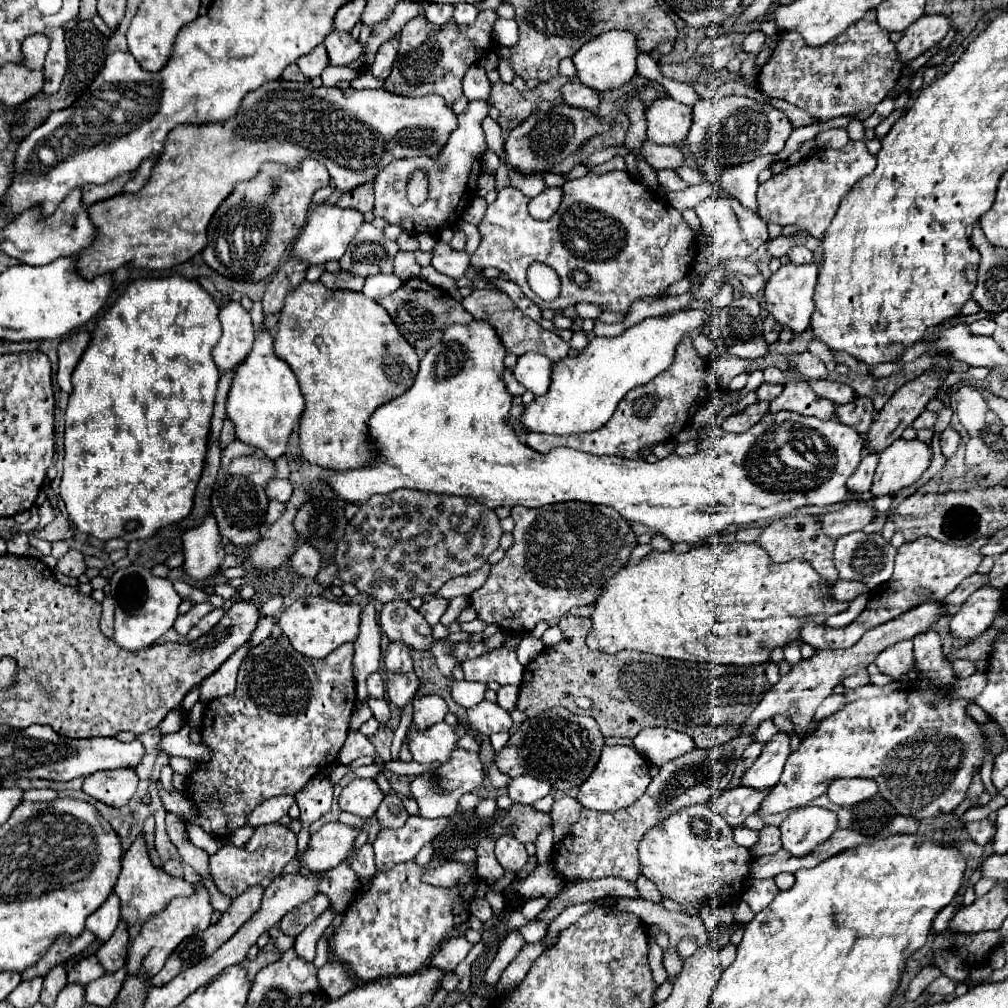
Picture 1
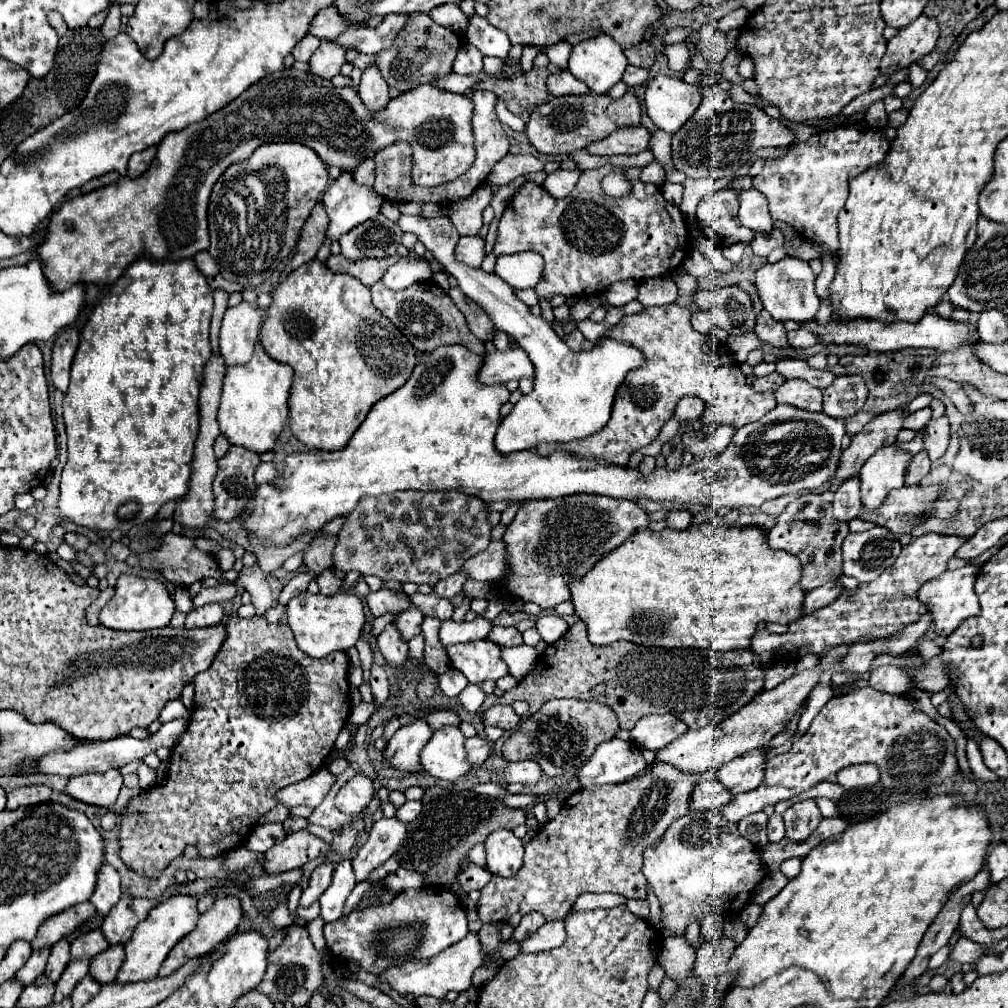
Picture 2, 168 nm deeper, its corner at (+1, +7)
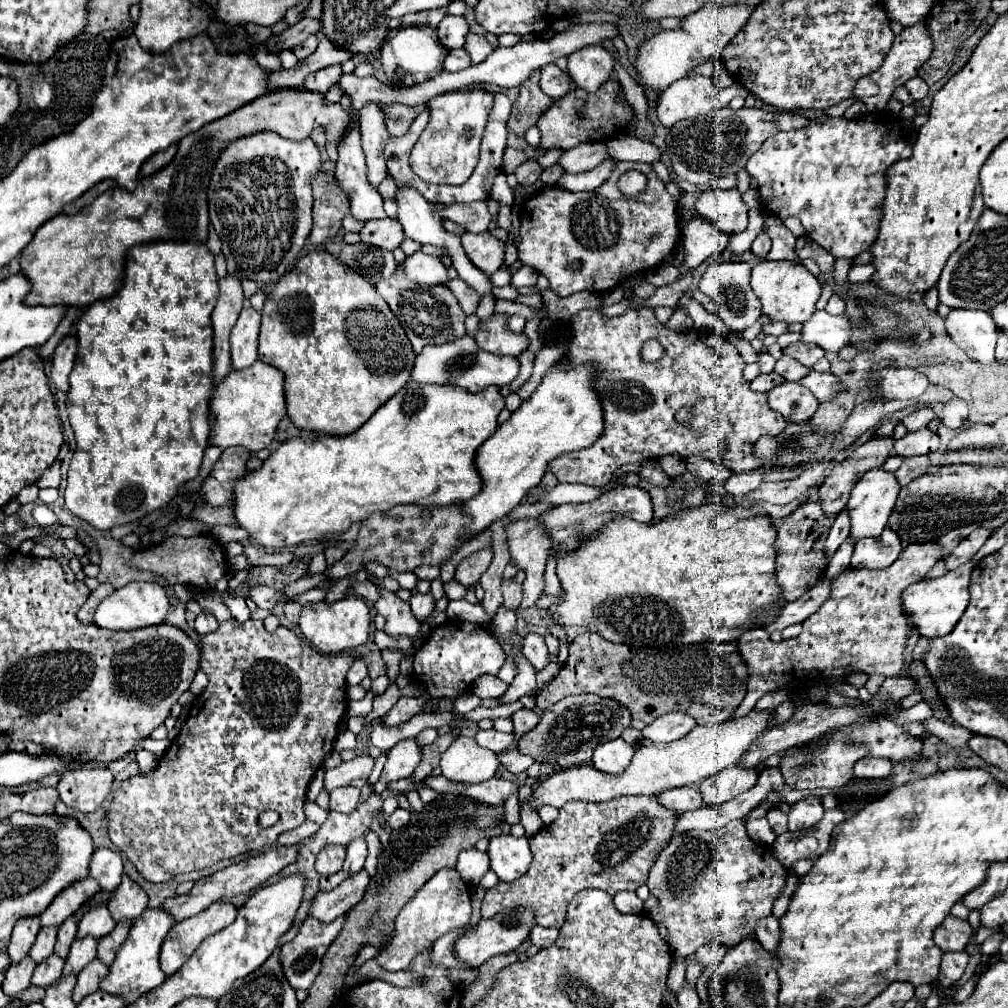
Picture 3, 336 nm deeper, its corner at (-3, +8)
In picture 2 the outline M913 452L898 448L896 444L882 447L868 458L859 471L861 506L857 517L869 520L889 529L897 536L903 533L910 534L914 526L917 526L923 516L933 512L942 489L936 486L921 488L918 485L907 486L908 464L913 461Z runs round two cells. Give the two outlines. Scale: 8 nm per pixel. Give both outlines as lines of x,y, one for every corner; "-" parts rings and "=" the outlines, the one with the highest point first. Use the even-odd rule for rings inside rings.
896,444
882,447
868,458
859,471
861,505
874,511
886,499
890,490
905,487
908,464
913,452
898,448
=
906,485
895,488
890,490
876,510
870,512
861,505
857,517
885,527
897,536
910,534
923,516
934,511
934,504
941,492
942,489
936,486
921,488
918,485

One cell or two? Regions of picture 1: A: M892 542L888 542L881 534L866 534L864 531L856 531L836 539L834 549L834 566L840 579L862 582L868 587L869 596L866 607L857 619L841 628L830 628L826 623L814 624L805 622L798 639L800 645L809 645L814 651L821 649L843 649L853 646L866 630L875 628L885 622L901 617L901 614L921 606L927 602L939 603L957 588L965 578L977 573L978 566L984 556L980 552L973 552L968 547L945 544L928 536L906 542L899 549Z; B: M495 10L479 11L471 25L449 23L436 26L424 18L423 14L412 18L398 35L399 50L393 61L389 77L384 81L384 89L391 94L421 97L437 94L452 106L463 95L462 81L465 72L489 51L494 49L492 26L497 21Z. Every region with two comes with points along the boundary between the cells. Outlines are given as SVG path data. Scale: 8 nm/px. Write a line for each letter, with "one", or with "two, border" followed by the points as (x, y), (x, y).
A: two, border (898, 549), (893, 560), (893, 571), (890, 577), (869, 592)
B: one

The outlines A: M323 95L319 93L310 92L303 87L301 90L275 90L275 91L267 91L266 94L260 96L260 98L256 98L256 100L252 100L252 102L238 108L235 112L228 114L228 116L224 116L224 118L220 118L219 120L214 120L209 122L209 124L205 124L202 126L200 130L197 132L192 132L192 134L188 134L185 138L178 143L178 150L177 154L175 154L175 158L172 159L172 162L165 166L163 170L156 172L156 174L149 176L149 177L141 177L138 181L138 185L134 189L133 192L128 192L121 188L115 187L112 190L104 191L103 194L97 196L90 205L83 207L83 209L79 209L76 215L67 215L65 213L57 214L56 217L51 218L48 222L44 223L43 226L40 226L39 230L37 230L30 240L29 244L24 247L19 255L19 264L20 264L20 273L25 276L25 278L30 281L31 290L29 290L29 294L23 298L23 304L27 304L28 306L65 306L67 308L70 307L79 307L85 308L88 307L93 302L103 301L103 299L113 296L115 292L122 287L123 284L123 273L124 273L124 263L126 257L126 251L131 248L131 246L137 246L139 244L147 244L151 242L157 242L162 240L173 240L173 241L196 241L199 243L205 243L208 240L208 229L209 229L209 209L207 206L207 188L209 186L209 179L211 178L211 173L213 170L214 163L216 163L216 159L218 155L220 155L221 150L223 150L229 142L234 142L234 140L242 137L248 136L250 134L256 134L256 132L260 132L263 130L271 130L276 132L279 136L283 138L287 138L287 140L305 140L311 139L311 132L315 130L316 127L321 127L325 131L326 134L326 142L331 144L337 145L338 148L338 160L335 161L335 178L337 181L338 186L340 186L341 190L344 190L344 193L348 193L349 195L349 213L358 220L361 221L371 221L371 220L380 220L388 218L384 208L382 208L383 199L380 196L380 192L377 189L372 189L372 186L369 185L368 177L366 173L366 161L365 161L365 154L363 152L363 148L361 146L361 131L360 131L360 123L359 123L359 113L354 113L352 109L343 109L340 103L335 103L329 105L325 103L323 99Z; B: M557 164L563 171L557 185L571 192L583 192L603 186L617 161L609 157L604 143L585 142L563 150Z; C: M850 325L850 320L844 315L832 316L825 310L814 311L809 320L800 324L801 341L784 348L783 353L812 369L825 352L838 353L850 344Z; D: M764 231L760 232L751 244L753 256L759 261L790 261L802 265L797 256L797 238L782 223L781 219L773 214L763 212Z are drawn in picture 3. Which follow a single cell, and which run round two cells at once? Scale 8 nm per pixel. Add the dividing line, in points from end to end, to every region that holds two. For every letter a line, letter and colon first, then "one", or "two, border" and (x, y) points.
A: two, border (355, 113), (347, 124), (337, 145)
B: two, border (608, 157), (586, 172), (563, 173)
C: two, border (801, 342), (816, 344), (825, 351)
D: two, border (764, 231), (770, 238), (770, 248), (765, 255), (766, 258)

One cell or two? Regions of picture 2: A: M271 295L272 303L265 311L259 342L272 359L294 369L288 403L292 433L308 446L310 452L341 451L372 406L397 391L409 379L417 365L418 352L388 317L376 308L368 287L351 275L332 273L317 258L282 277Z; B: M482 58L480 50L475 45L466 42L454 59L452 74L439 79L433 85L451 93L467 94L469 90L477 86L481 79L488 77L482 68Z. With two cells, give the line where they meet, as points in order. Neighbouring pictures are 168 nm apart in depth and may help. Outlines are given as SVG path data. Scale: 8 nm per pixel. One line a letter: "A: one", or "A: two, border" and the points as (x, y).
A: one
B: two, border (483, 70), (474, 75), (453, 72)

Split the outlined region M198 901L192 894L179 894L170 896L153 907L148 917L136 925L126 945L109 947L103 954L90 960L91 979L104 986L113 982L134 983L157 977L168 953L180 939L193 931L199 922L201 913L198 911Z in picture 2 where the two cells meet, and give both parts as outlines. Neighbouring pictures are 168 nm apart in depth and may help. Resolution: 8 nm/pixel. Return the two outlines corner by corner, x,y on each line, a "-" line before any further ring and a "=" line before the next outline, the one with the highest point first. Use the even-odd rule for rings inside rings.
179,894
170,896
164,902
153,907
148,917
136,925
128,943
123,945
126,960
124,960
115,982
134,983
157,977
160,966
168,953
172,951
176,943
180,942
180,939
193,931
199,922
201,913
198,911
198,901
192,894
=
124,946
109,947
103,954
90,960
89,976
100,986
115,982
126,960

